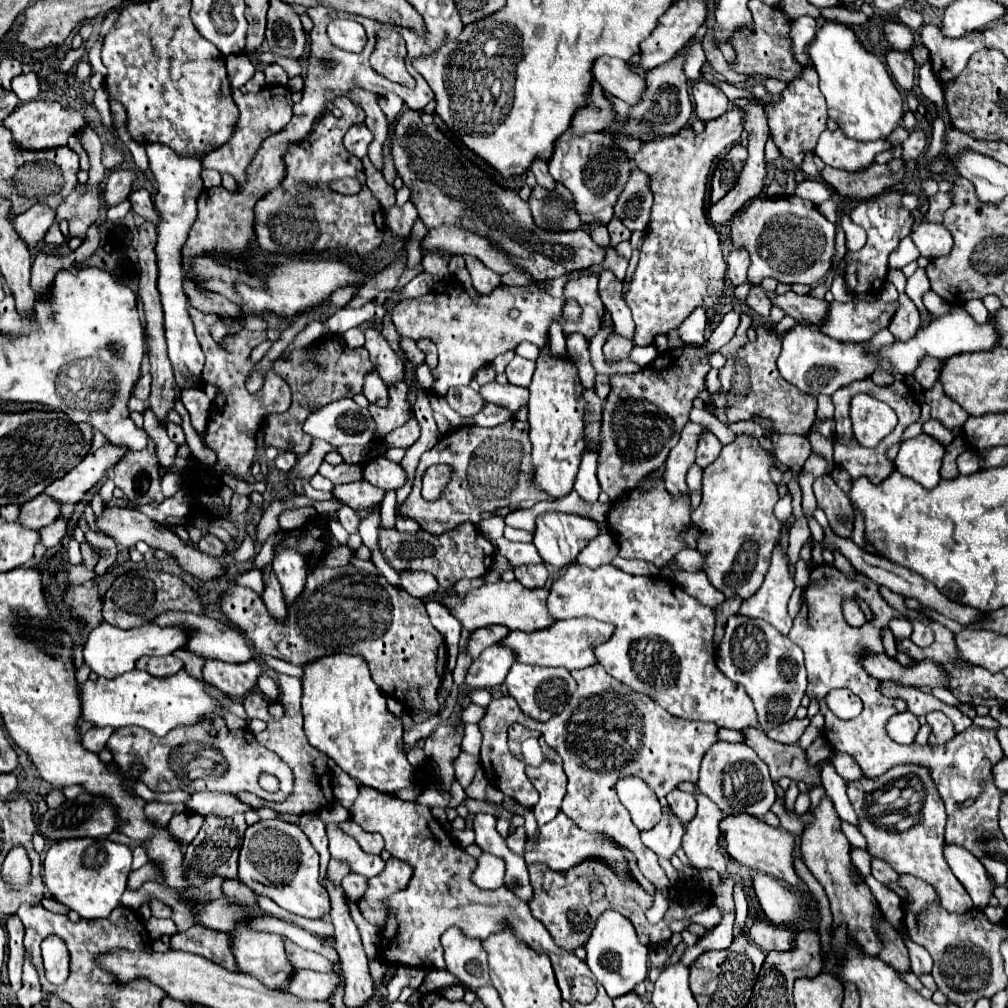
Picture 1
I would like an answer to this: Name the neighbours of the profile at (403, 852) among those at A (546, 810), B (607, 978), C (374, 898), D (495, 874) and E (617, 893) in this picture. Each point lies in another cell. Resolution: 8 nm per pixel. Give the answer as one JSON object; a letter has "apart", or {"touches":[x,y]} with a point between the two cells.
{"A":"apart","B":{"touches":[588,967]},"C":{"touches":[400,889]},"D":{"touches":[476,884]},"E":{"touches":[547,930]}}

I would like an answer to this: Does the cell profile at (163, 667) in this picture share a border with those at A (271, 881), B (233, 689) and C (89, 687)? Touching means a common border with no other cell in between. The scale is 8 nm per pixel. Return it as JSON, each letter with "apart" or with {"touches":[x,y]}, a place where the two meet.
{"A":"apart","B":"apart","C":{"touches":[157,676]}}

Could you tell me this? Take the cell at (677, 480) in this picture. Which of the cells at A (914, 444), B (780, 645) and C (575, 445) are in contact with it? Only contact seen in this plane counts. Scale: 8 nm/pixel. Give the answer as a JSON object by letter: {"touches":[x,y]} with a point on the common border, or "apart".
{"A":"apart","B":"apart","C":"apart"}

